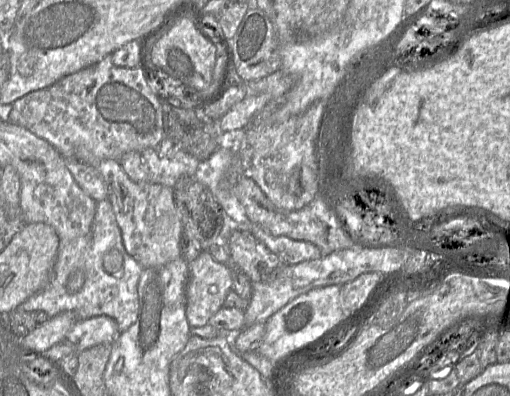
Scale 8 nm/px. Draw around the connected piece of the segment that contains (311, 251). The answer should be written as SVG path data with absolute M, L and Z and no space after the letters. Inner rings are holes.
M252 223L252 235L275 253L284 264L297 264L322 257L320 249L313 243L276 236L261 226Z

